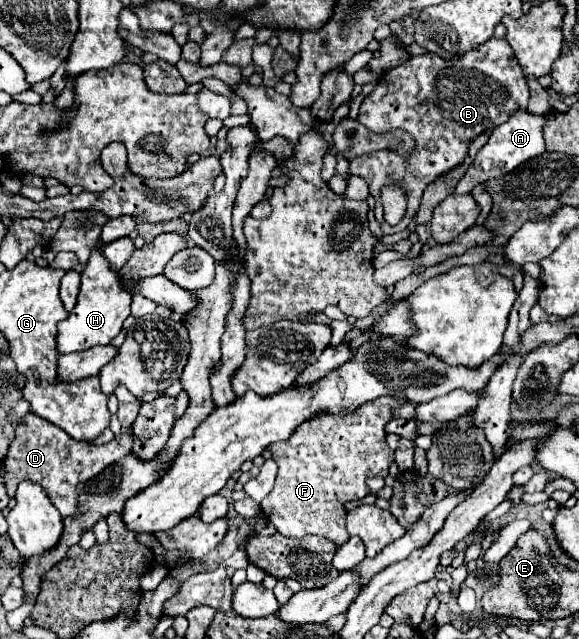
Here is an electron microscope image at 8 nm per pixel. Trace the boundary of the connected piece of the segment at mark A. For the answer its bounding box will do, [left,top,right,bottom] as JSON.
[454,109,546,195]

